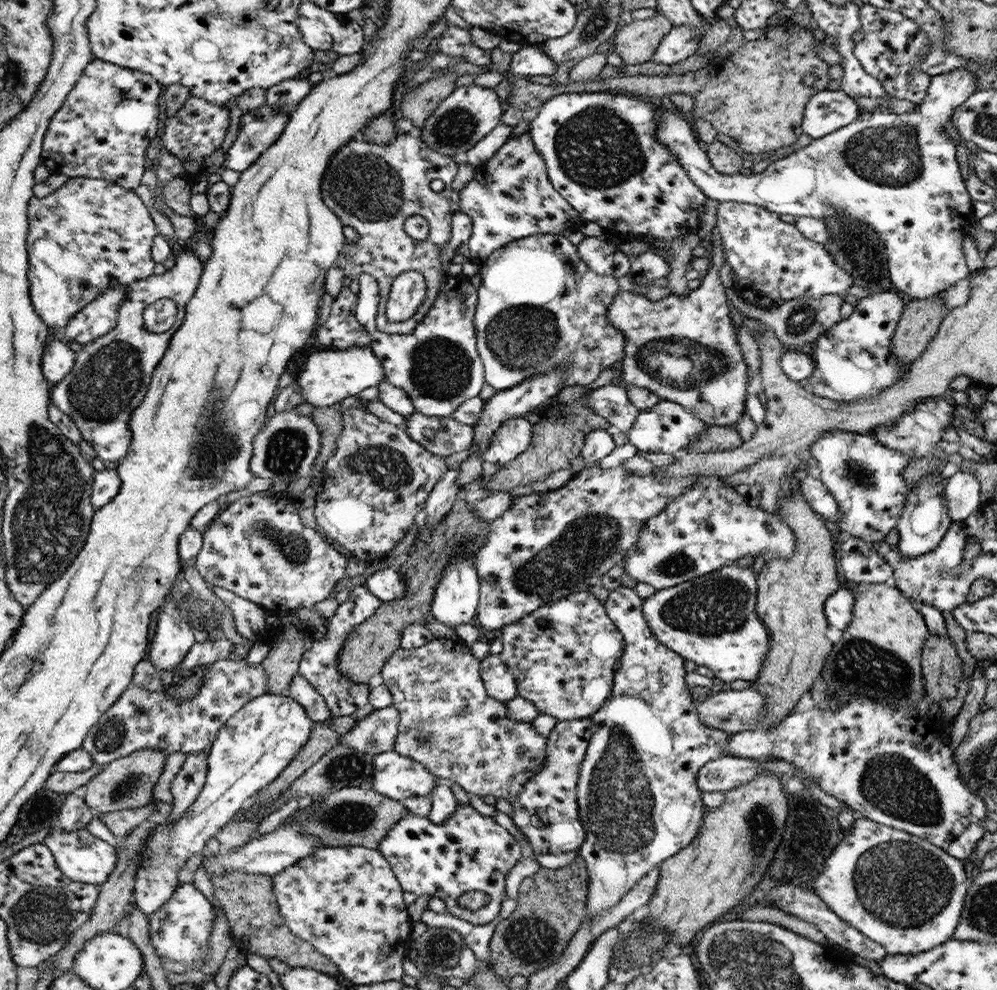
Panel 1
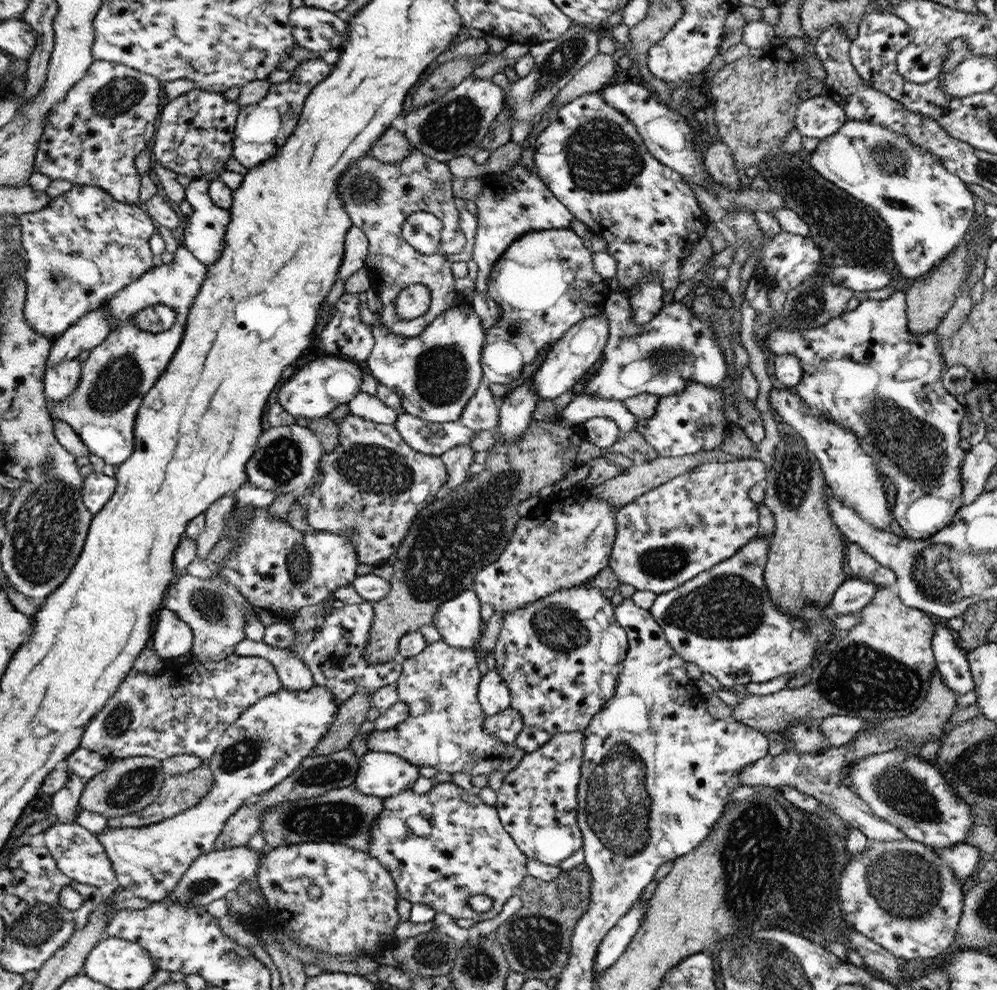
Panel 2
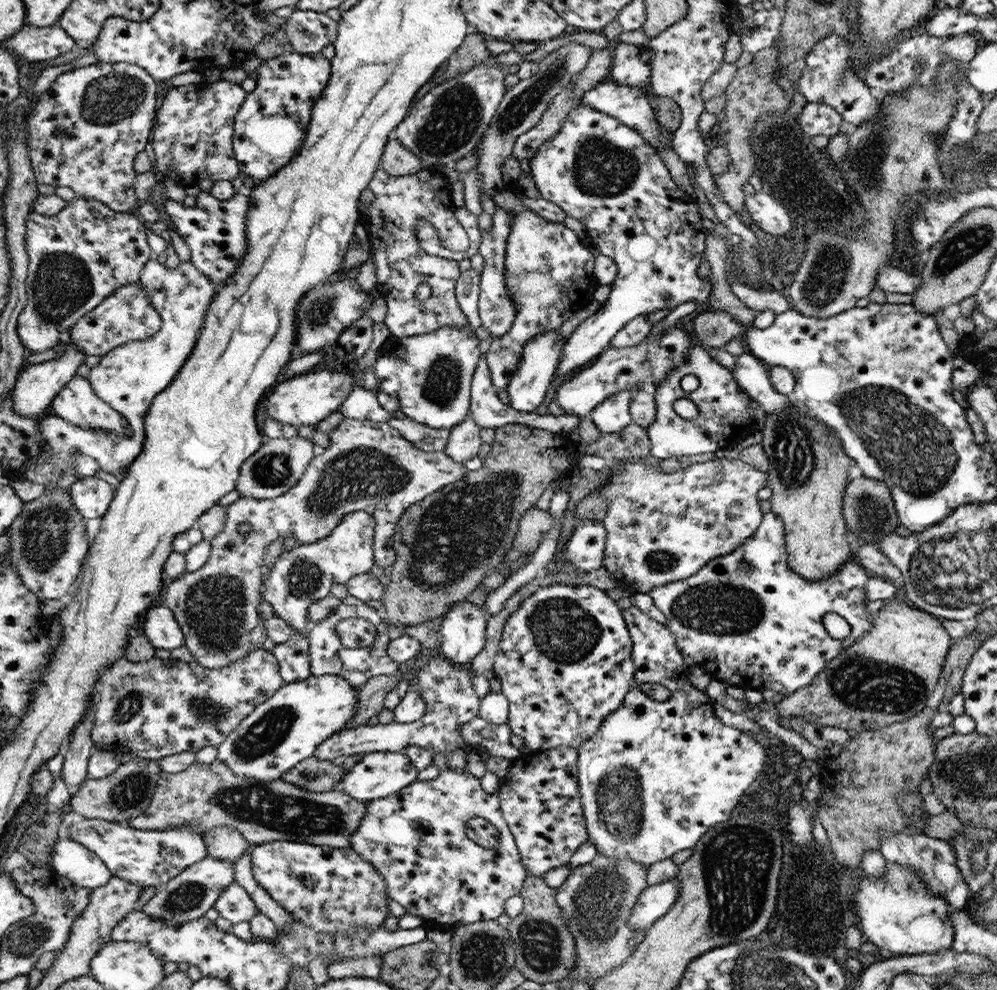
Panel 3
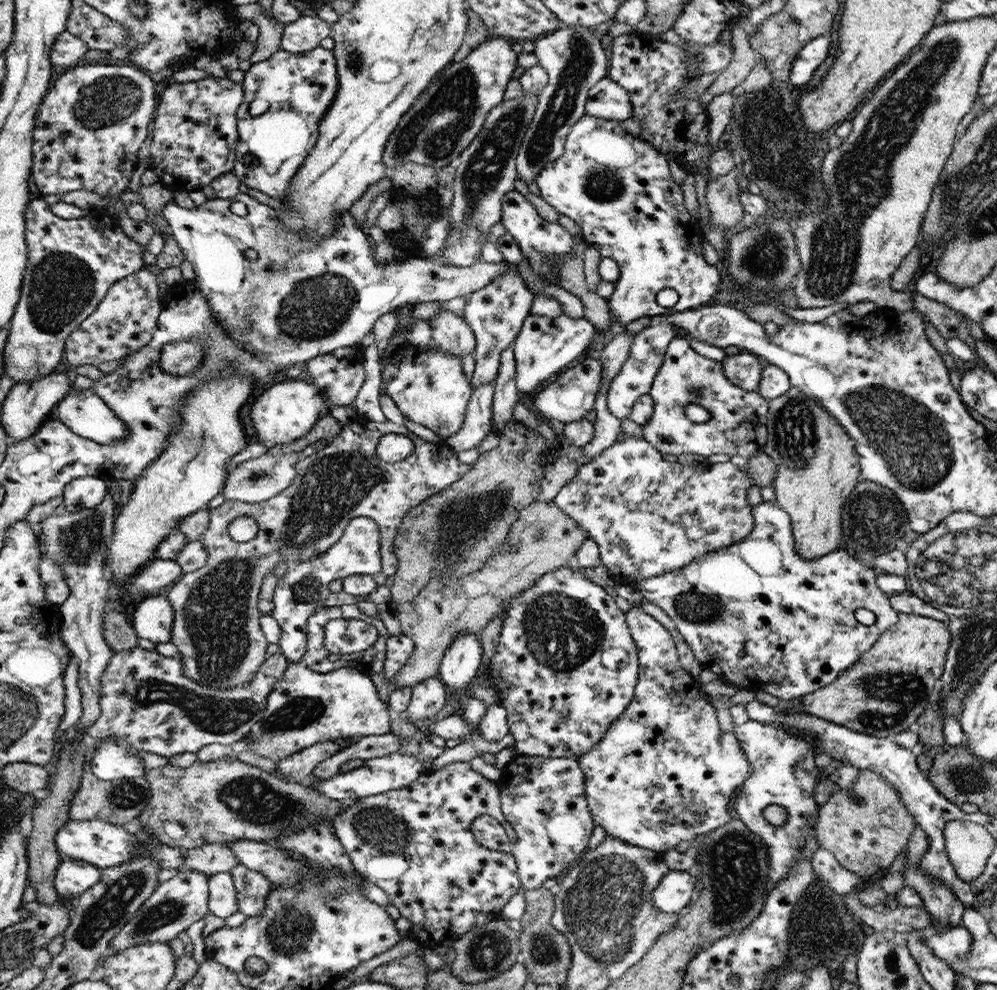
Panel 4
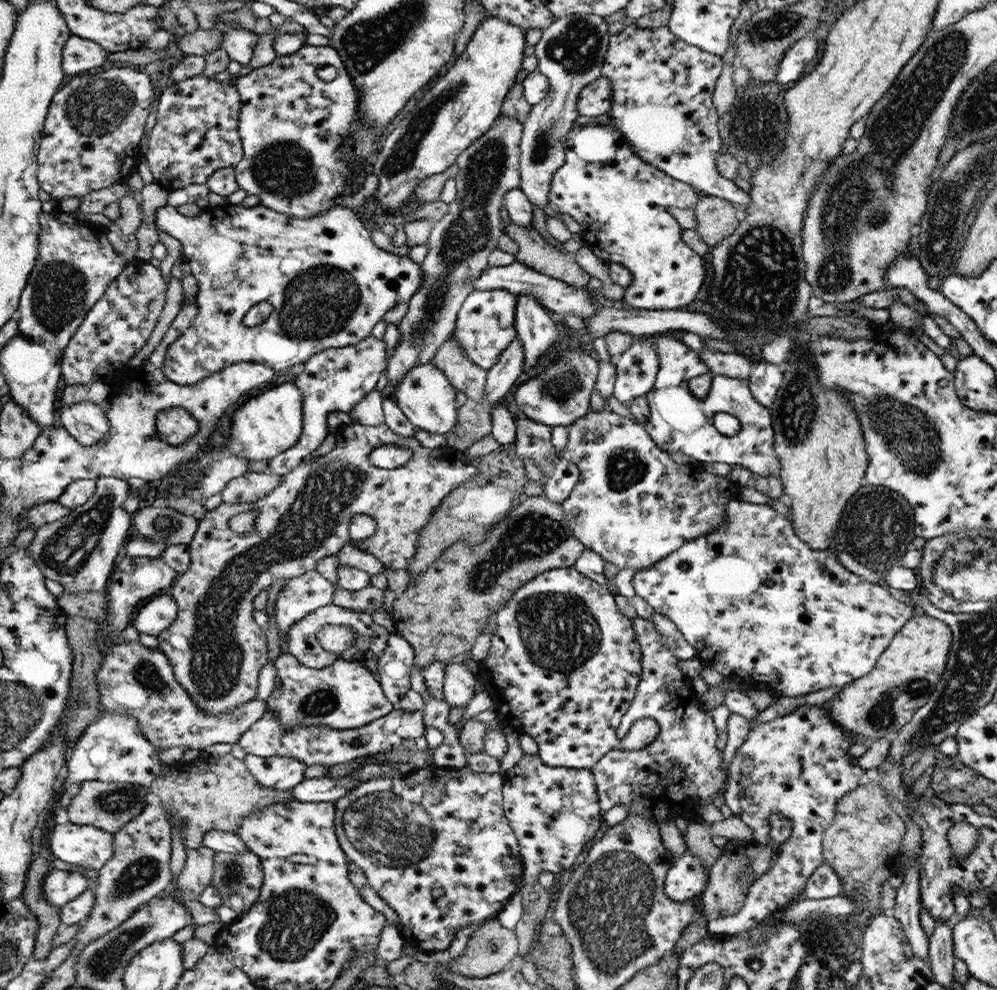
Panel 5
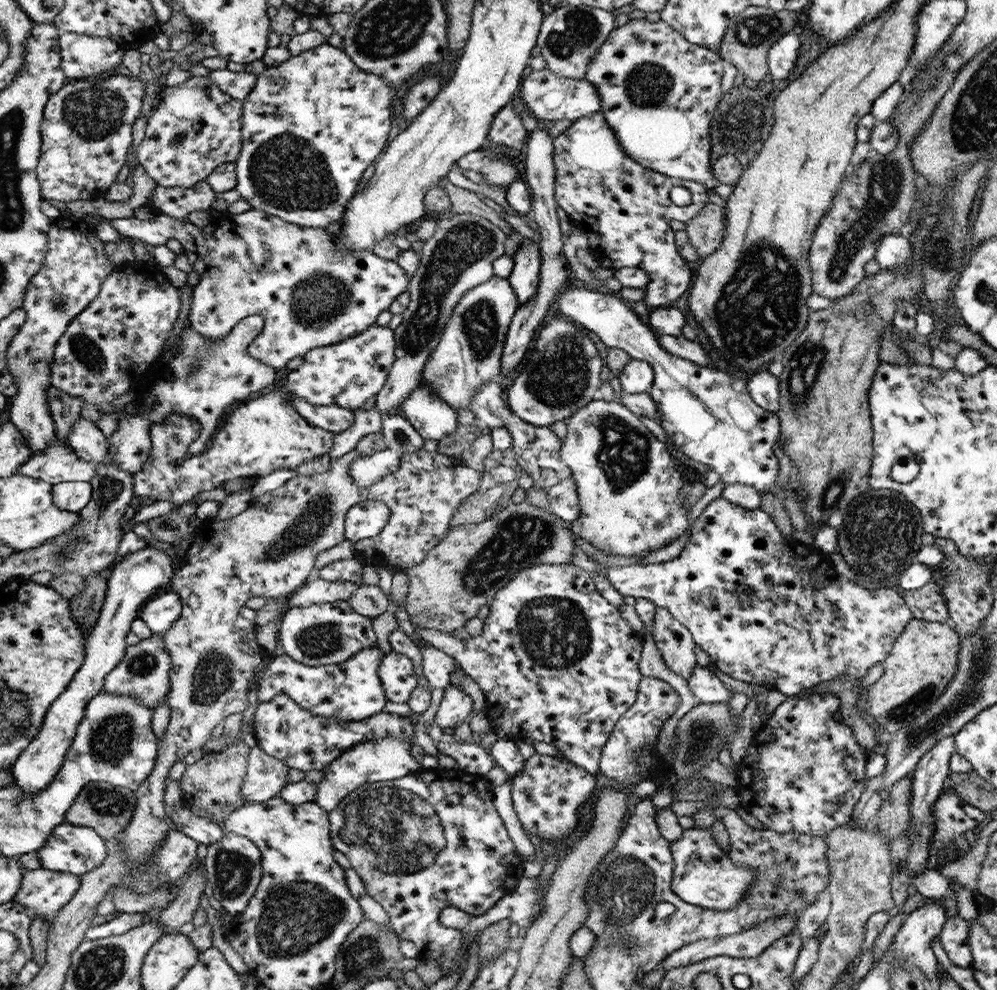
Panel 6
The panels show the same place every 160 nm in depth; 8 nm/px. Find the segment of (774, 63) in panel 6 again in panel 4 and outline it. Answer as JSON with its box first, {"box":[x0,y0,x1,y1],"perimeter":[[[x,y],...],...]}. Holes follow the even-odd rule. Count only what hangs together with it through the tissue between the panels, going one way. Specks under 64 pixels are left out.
{"box":[790,35,832,89],"perimeter":[[[822,35],[809,40],[798,52],[798,58],[792,64],[790,80],[792,84],[805,89],[810,84],[814,72],[825,61],[832,48],[832,36]]]}

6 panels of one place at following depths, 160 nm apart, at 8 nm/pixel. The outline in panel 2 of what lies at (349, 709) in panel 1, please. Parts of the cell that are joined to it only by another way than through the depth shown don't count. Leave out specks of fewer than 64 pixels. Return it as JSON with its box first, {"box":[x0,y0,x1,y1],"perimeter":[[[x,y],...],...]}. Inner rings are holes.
{"box":[300,601,403,705],"perimeter":[[[371,601],[332,608],[323,625],[315,629],[312,642],[305,645],[300,654],[303,663],[312,672],[315,685],[328,687],[340,705],[356,693],[374,694],[379,688],[395,684],[403,674],[400,656],[381,663],[367,661],[364,651],[374,619],[375,610]]]}

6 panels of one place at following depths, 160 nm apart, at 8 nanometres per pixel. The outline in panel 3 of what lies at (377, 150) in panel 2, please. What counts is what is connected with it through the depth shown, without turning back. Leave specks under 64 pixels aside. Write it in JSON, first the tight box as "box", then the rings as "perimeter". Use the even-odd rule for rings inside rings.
{"box":[380,139,425,176],"perimeter":[[[396,139],[387,144],[380,168],[392,176],[408,176],[420,172],[425,165],[421,158]]]}

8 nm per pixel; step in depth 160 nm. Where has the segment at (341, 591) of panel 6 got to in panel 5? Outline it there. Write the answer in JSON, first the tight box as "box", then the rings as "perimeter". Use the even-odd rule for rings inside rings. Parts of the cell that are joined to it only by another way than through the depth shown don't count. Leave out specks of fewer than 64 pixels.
{"box":[274,570,335,641],"perimeter":[[[316,570],[287,581],[278,593],[274,608],[274,618],[283,641],[290,634],[292,625],[317,609],[333,604],[335,589],[335,585]]]}

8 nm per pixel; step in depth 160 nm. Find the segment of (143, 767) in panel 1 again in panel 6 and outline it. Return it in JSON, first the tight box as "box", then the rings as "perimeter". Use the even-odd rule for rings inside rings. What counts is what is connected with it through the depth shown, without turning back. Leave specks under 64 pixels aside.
{"box":[66,782,136,839],"perimeter":[[[90,782],[80,791],[74,804],[68,809],[66,822],[75,826],[92,827],[99,833],[100,838],[111,839],[128,827],[134,817],[136,799],[130,788],[112,786],[107,782]]]}

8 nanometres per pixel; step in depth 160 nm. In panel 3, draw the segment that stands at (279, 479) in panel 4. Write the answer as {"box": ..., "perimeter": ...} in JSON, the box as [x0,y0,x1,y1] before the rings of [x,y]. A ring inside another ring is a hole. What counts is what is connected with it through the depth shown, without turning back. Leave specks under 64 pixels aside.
{"box":[235,434,315,499],"perimeter":[[[299,434],[290,439],[270,439],[266,440],[252,457],[247,458],[241,466],[241,474],[237,480],[235,490],[240,496],[270,499],[279,497],[288,489],[297,486],[303,478],[303,474],[314,460],[315,443],[311,439],[304,438]]]}

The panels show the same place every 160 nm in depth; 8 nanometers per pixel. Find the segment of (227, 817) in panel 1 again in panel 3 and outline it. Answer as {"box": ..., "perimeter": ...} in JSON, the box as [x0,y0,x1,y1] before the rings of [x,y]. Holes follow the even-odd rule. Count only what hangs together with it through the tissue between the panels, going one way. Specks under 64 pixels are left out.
{"box":[64,676,359,888],"perimeter":[[[311,676],[302,682],[287,683],[262,705],[258,705],[233,730],[222,744],[217,746],[217,759],[231,767],[236,775],[256,778],[257,781],[281,779],[290,768],[313,756],[319,745],[341,730],[359,712],[359,691],[342,676]],[[78,818],[64,828],[76,842],[83,843],[88,850],[95,851],[114,876],[133,882],[142,888],[157,885],[160,888],[188,866],[208,856],[203,834],[198,830],[192,830],[189,826],[168,830],[136,830],[135,827],[122,822]]]}

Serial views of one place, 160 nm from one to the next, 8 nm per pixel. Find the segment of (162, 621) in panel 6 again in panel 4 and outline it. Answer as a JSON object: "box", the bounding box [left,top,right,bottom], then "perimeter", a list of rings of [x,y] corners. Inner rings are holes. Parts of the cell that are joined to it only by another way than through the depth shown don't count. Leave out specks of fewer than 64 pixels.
{"box":[129,594,175,642],"perimeter":[[[156,594],[138,602],[129,614],[129,621],[139,638],[159,642],[171,642],[175,610],[170,600]]]}

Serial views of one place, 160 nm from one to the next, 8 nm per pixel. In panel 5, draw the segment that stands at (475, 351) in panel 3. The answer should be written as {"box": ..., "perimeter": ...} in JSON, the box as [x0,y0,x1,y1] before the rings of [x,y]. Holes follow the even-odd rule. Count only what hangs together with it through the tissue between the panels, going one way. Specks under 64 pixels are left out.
{"box":[390,362,458,434],"perimeter":[[[432,362],[415,366],[406,373],[401,384],[396,386],[390,396],[403,409],[403,413],[420,430],[432,434],[450,432],[457,421],[458,405],[456,403],[456,387],[454,383]]]}

